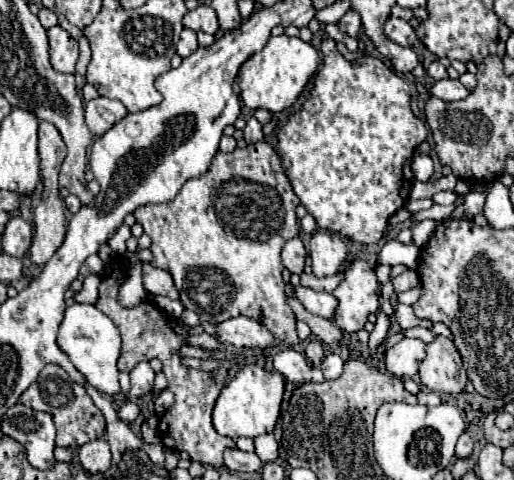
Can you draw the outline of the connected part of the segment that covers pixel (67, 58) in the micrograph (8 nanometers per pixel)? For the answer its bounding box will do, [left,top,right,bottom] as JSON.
[47,25,78,72]

